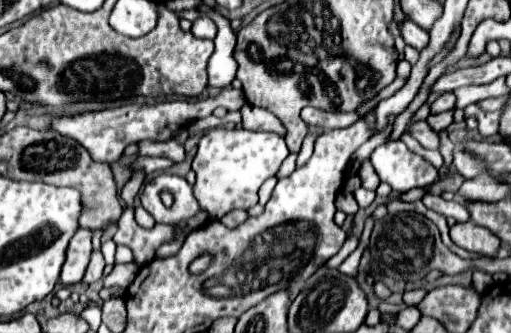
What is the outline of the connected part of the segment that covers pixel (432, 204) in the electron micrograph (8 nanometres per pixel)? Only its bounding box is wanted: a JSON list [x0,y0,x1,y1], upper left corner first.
[422,194,470,222]

